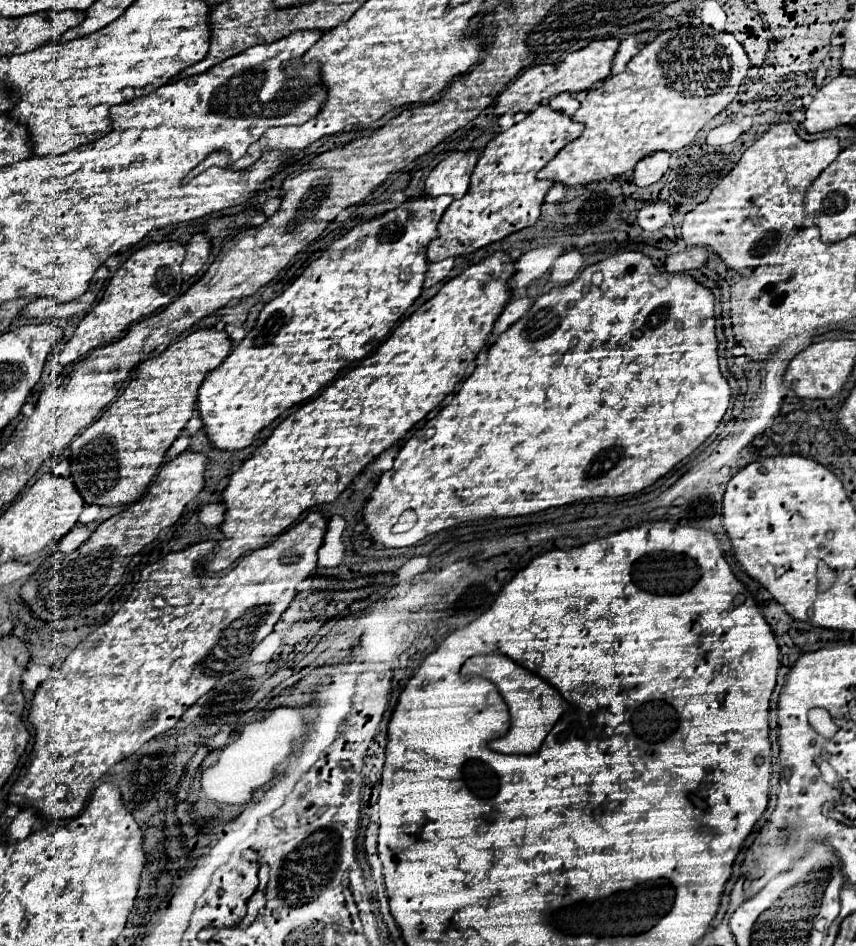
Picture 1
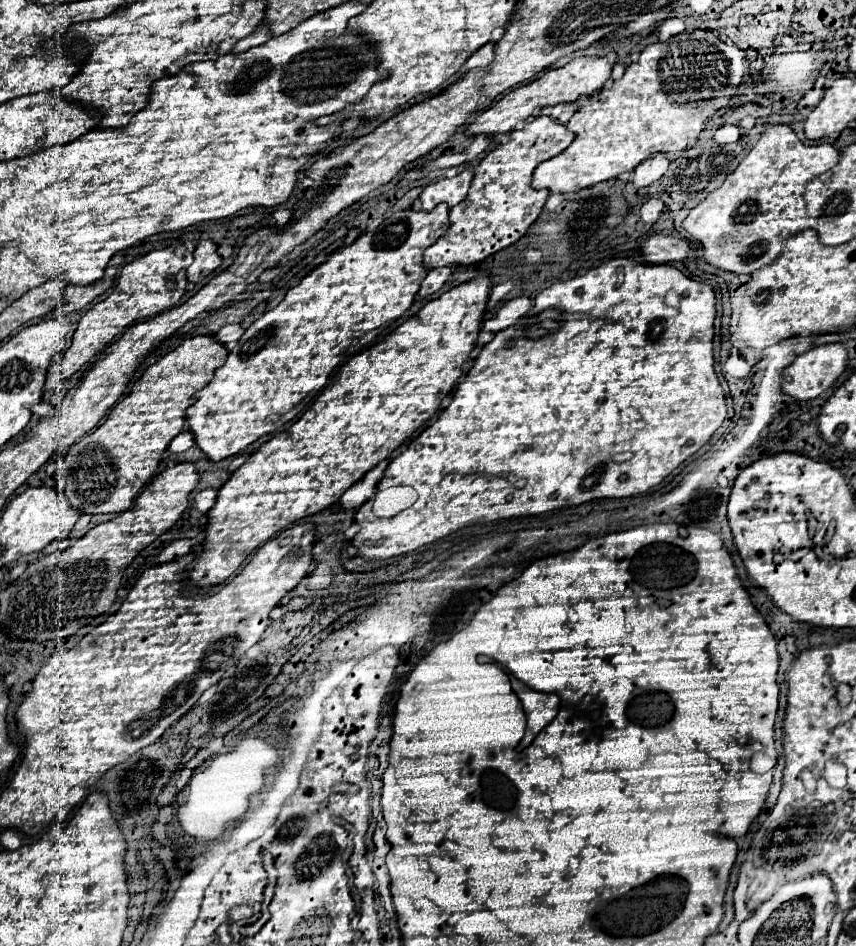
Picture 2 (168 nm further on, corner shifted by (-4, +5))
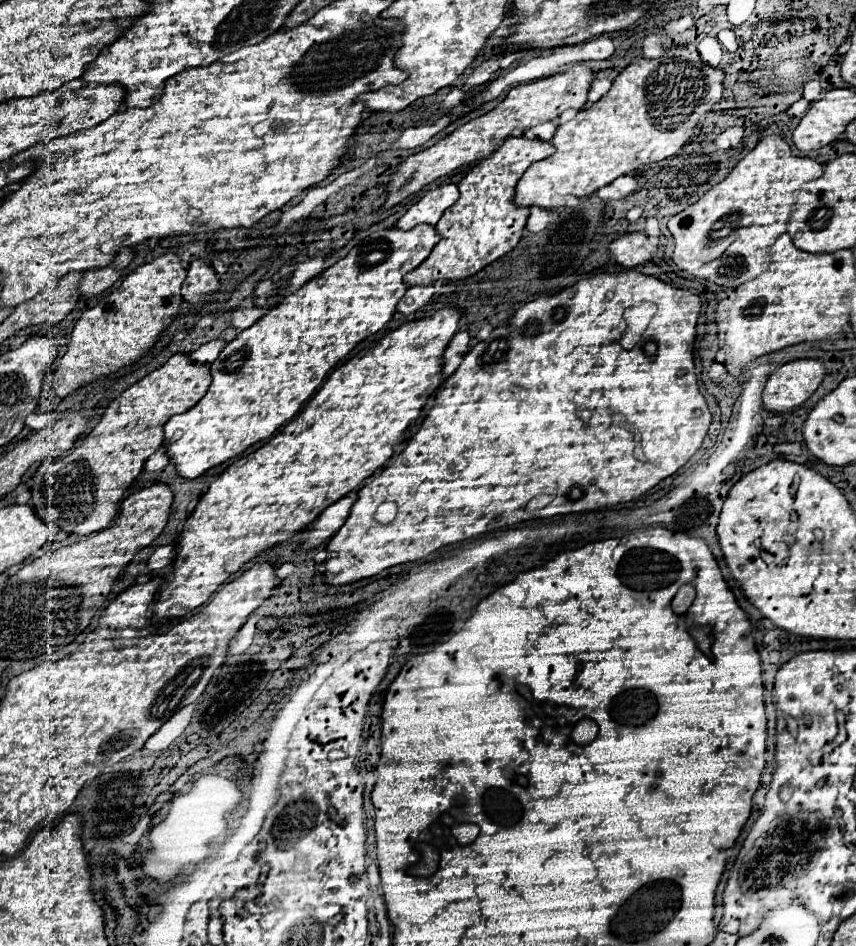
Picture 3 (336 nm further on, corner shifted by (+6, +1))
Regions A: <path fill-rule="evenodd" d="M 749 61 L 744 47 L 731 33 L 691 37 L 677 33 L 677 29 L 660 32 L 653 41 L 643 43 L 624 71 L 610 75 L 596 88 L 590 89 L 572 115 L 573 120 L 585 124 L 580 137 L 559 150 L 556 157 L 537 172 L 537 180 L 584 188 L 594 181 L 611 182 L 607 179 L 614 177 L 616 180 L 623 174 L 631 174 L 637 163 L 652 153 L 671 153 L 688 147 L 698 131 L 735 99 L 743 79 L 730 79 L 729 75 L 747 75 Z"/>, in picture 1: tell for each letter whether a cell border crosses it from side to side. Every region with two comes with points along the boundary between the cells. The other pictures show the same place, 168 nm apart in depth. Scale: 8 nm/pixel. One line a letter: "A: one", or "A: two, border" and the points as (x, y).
A: one

